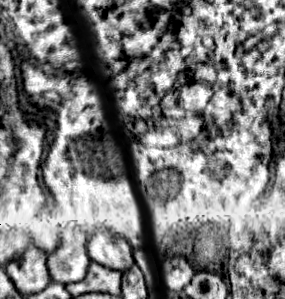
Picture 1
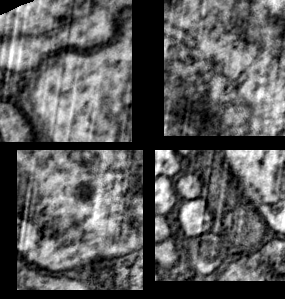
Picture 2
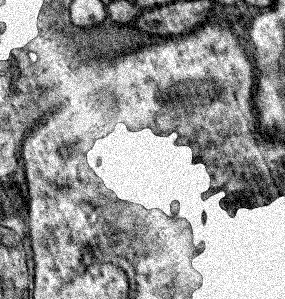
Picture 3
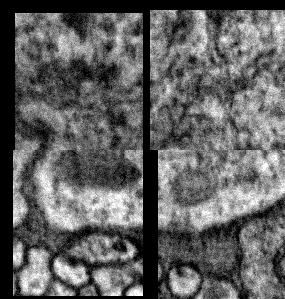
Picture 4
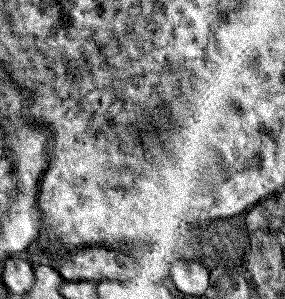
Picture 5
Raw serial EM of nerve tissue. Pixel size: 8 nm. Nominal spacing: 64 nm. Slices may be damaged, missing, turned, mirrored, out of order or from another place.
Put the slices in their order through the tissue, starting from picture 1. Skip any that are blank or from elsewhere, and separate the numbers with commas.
1, 4, 3, 5, 2

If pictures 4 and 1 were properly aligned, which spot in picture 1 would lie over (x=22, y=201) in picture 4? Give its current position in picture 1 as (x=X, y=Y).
(x=42, y=188)

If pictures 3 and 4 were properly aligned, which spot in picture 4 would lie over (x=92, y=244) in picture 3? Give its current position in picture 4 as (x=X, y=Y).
(x=240, y=84)

